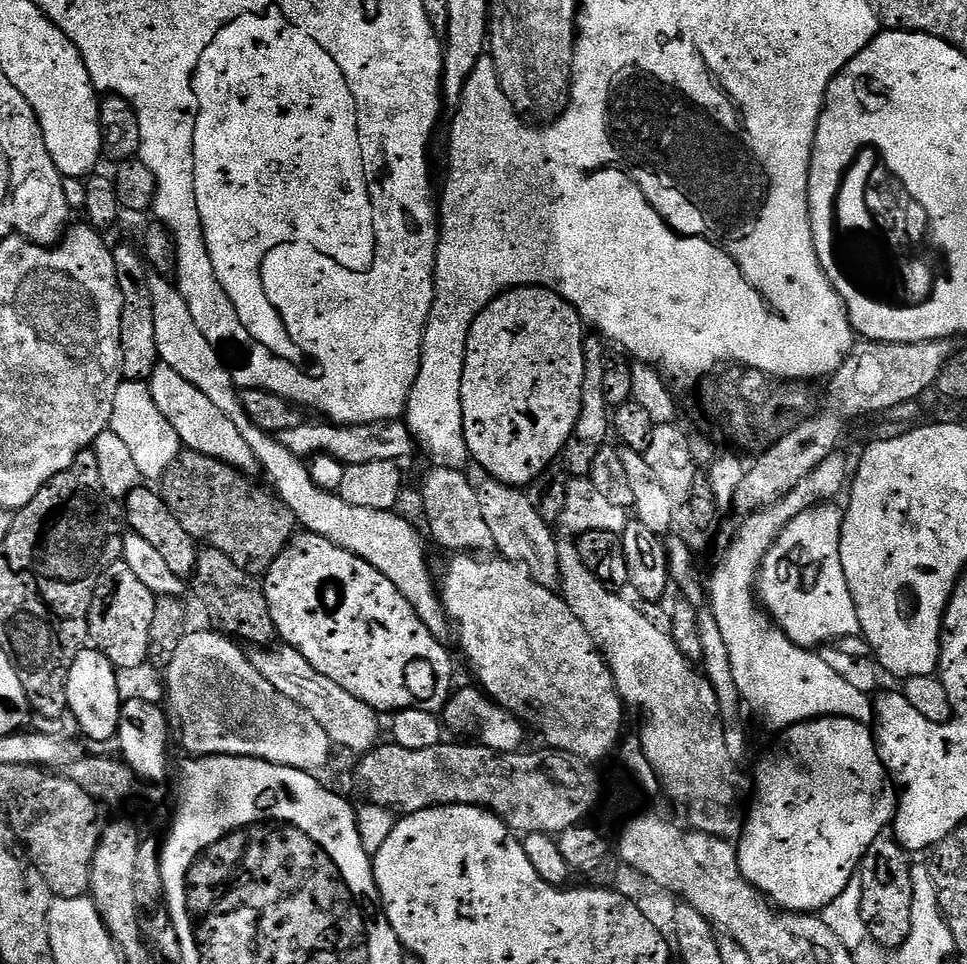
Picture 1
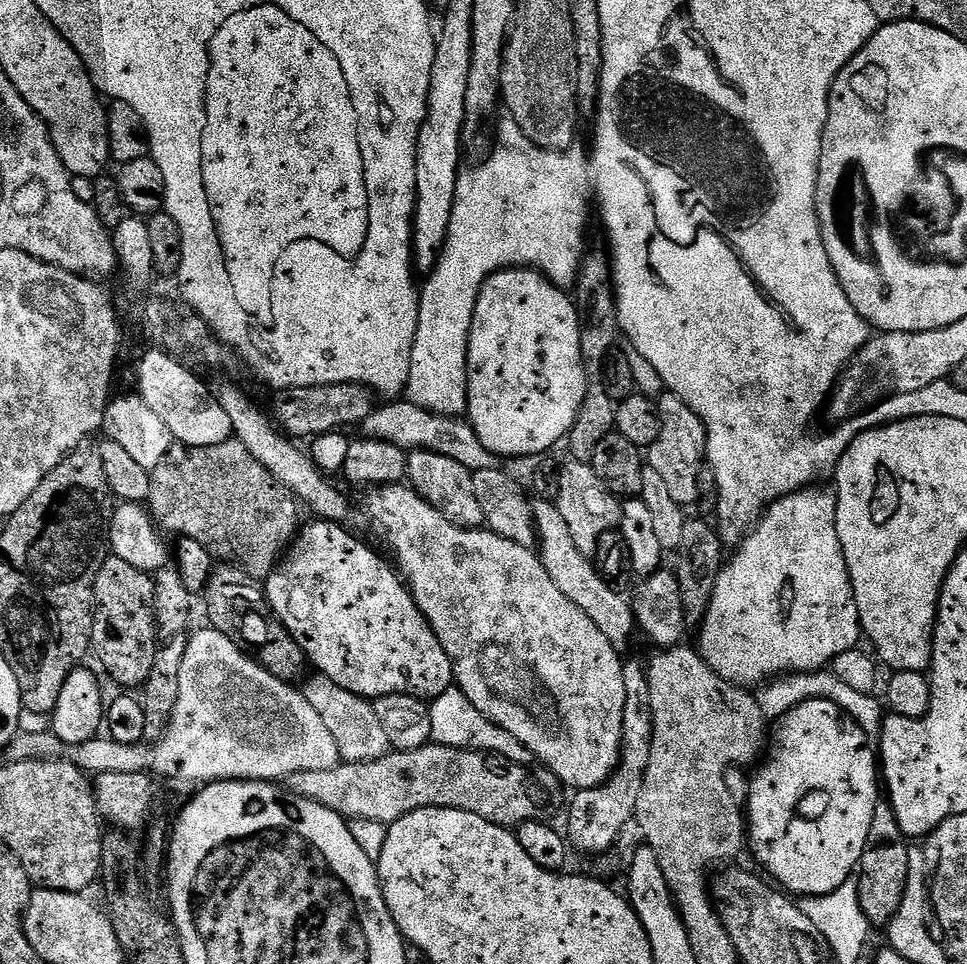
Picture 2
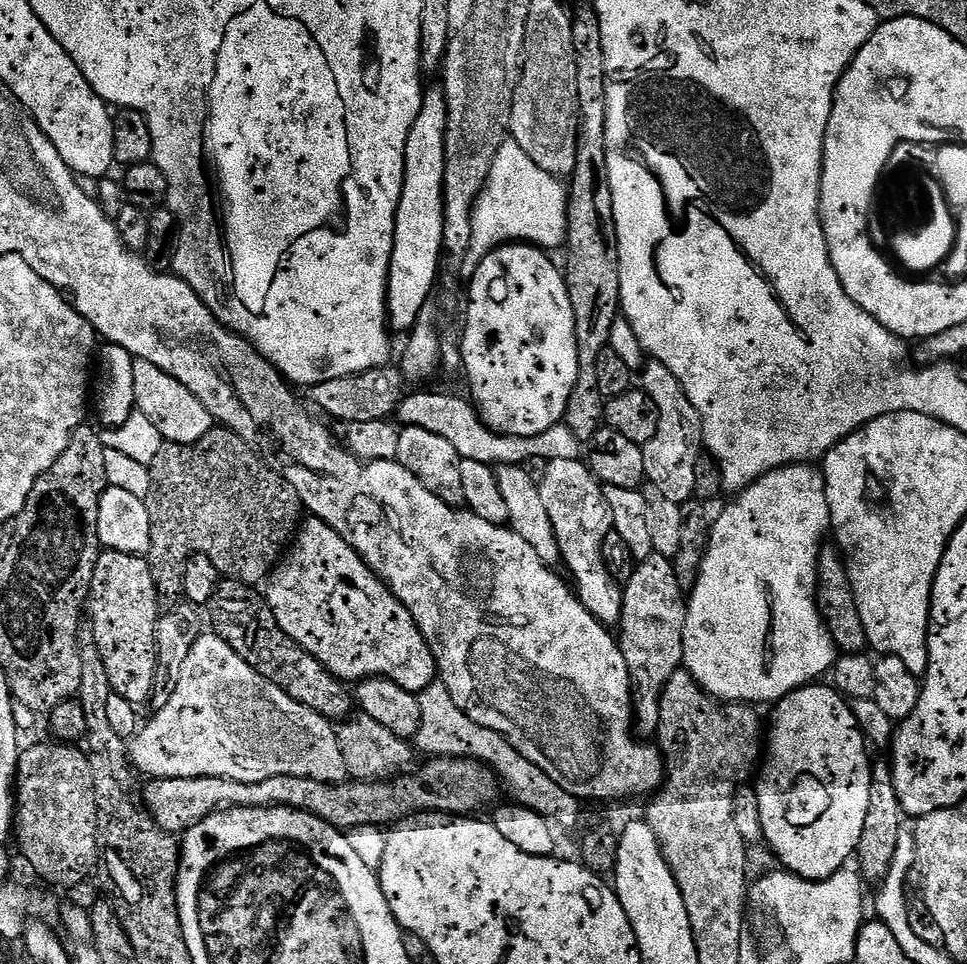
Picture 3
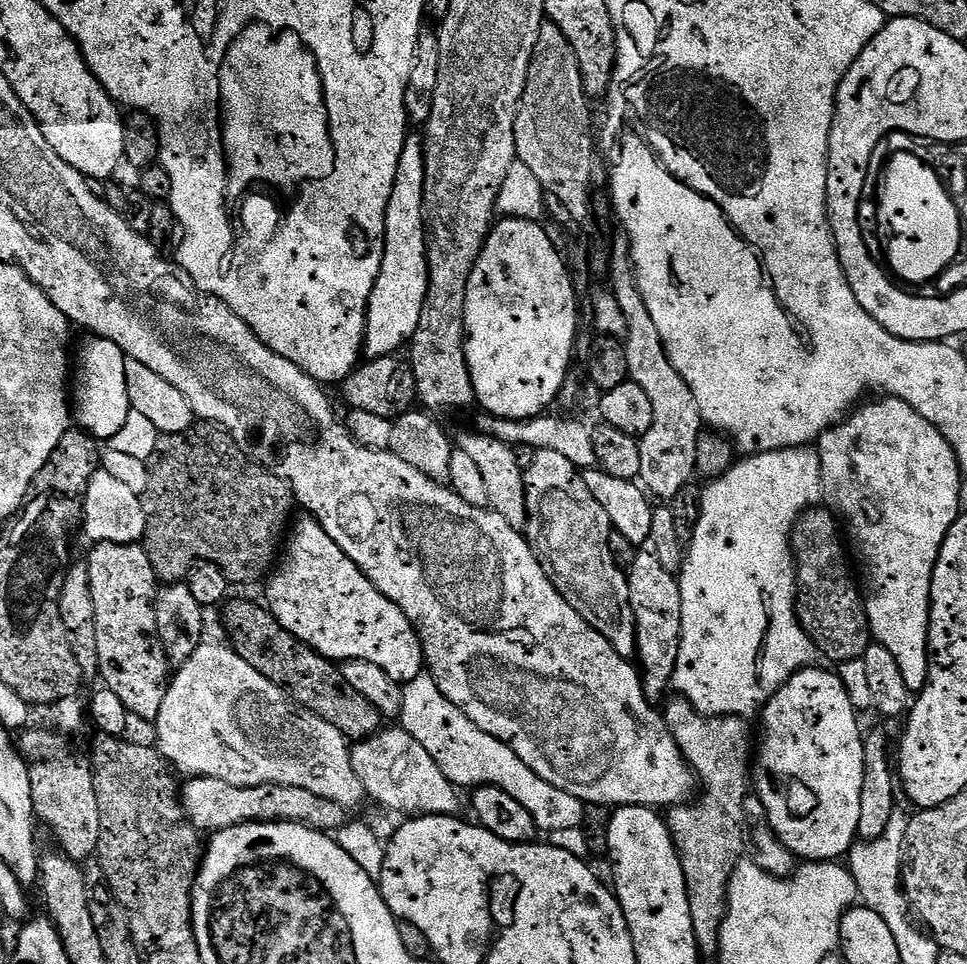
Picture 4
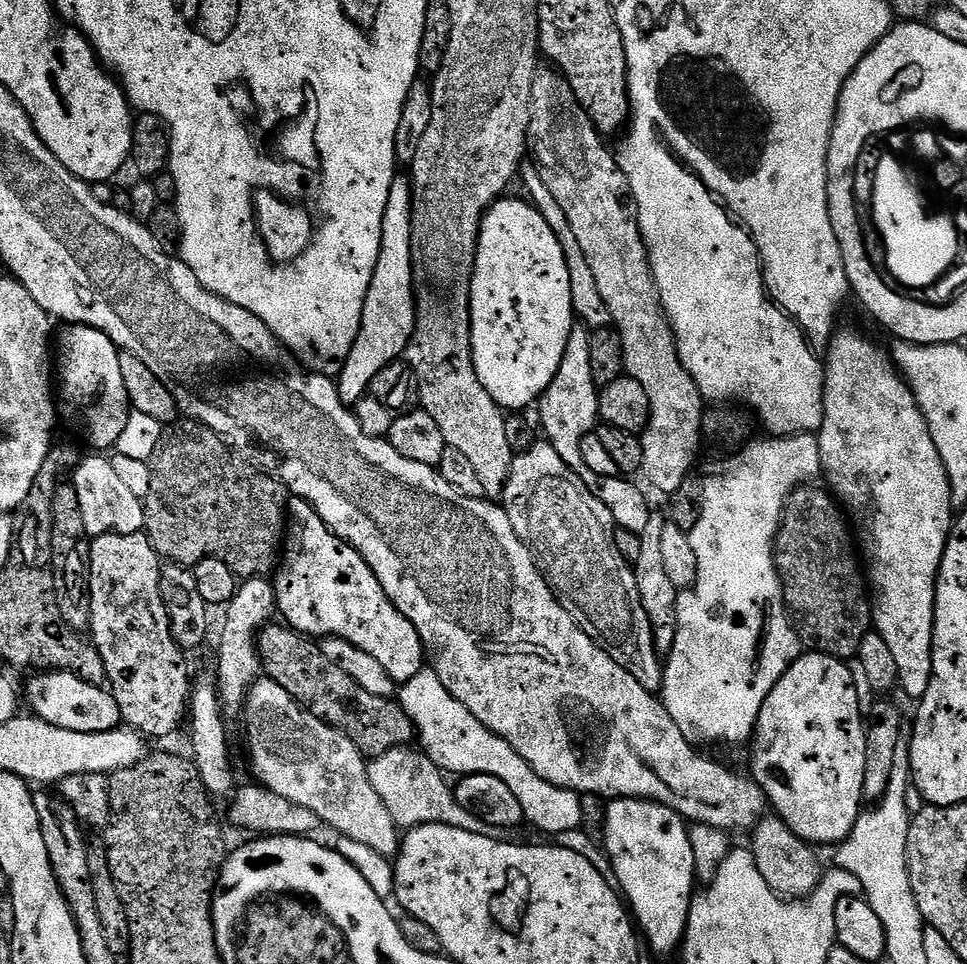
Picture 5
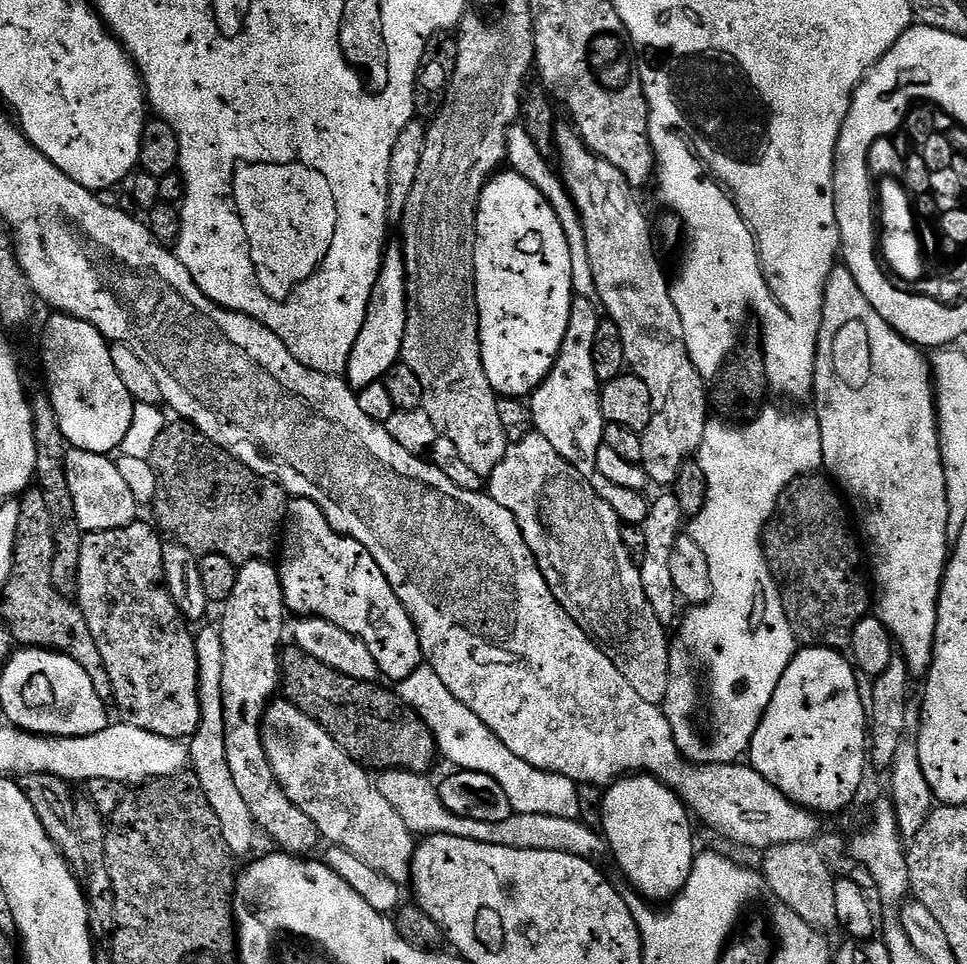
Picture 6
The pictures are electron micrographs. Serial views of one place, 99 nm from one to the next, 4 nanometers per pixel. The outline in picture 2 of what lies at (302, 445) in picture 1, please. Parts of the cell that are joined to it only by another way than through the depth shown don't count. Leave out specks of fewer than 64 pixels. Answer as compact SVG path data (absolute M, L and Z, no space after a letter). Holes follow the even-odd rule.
M396 398L384 402L375 412L366 418L362 425L363 435L369 440L379 440L382 444L393 444L405 450L430 450L438 454L446 454L446 458L454 458L454 462L462 462L472 473L478 470L490 470L501 467L501 457L495 456L482 442L478 442L478 434L474 434L472 425L467 419L459 416L440 416L425 408L409 404L407 399Z

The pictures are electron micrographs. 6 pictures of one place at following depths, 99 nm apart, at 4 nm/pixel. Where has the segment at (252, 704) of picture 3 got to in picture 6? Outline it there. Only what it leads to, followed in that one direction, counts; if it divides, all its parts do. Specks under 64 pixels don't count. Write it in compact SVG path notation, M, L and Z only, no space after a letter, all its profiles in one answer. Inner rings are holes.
M273 699L262 722L262 742L266 758L270 758L270 766L282 790L286 790L286 798L290 798L290 802L294 802L294 806L298 806L298 810L302 810L302 814L314 822L321 837L329 840L329 845L350 850L350 854L362 858L366 866L378 870L378 874L390 878L390 882L404 886L411 881L412 853L417 845L413 832L408 829L406 822L402 822L402 818L398 818L398 814L394 814L394 806L382 798L373 777L354 758L350 758L348 751L338 746L338 742L334 742L332 735L319 722L311 720L291 700Z

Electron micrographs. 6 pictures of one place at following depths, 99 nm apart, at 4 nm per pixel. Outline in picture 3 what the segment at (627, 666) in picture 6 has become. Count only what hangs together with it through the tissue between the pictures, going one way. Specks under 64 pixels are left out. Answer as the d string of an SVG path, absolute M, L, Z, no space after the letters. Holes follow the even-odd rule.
M583 459L549 460L548 466L546 478L539 484L540 493L546 514L550 514L550 522L554 526L563 567L568 567L569 574L576 579L574 591L582 606L586 606L586 610L590 610L601 624L619 625L624 593L621 585L615 583L606 570L606 562L602 558L606 534L614 530L604 488Z

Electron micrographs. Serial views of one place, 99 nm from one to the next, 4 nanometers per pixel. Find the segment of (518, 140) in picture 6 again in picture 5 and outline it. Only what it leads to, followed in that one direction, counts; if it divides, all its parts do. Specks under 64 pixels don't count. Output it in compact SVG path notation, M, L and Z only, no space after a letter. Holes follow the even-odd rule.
M526 162L521 165L519 177L527 190L526 193L539 213L542 214L546 222L549 223L550 228L554 230L555 236L559 240L559 244L566 254L567 268L570 270L571 280L571 298L573 313L581 320L587 327L594 330L599 330L604 327L609 327L612 324L612 315L606 302L602 300L600 292L598 292L597 282L594 279L594 274L591 273L590 265L586 262L586 256L582 253L582 246L578 245L578 238L575 237L574 230L570 227L569 218L566 212L562 210L562 206L554 199L554 194L546 186L545 180L541 178L540 169L532 162Z

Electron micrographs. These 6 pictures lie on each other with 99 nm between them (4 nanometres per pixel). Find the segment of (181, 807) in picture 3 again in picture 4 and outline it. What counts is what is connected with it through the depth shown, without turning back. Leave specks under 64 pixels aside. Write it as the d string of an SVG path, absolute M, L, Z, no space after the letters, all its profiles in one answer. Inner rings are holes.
M194 776L187 783L182 788L184 811L201 834L215 834L239 824L301 824L335 834L346 822L346 810L338 802L318 798L318 794L302 790L302 786L230 786L230 782L209 776Z

